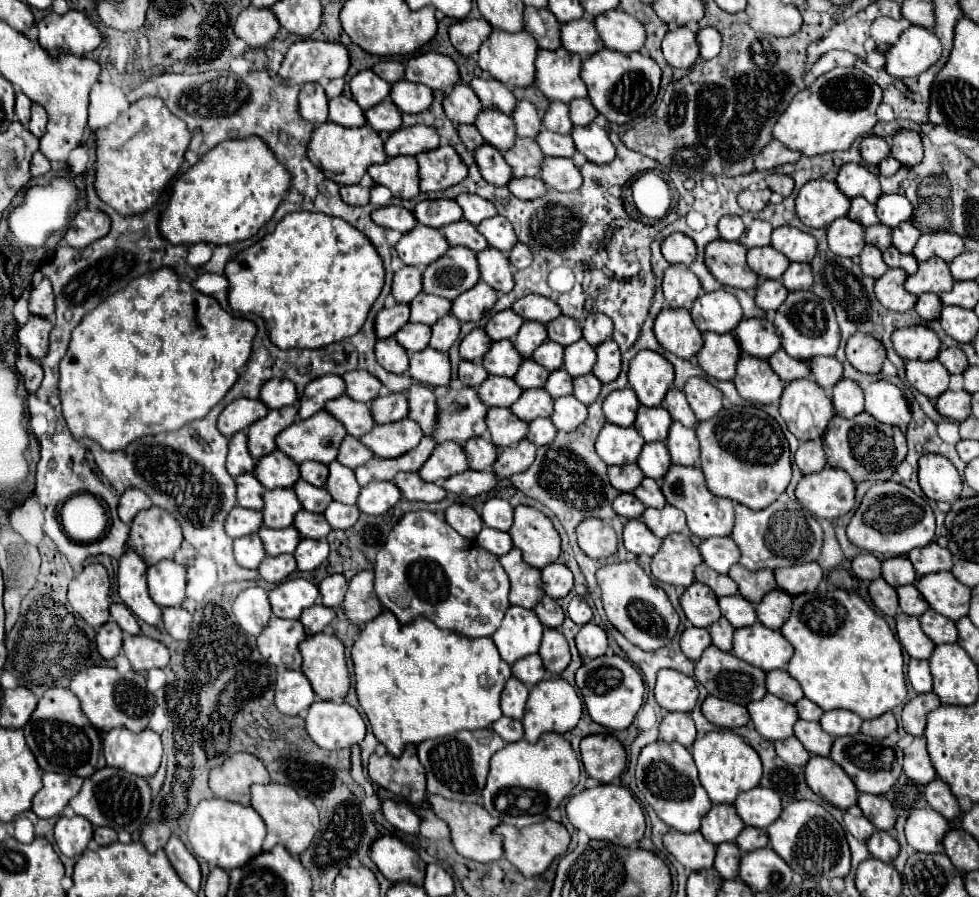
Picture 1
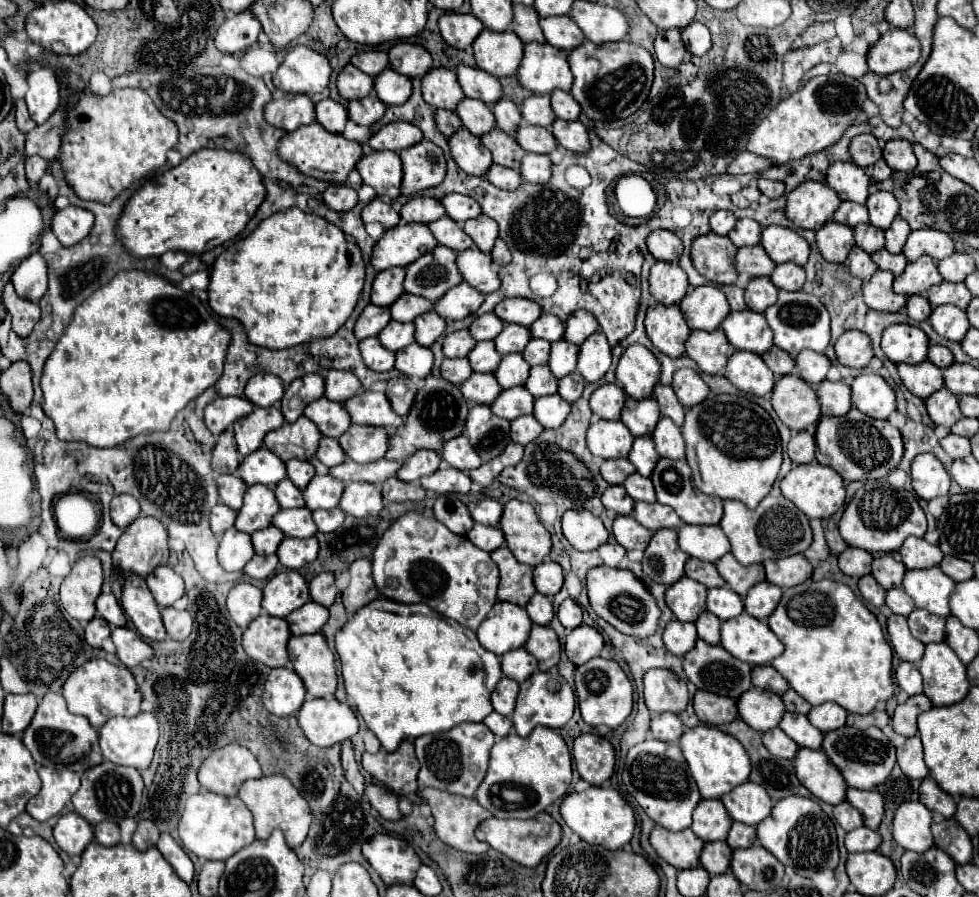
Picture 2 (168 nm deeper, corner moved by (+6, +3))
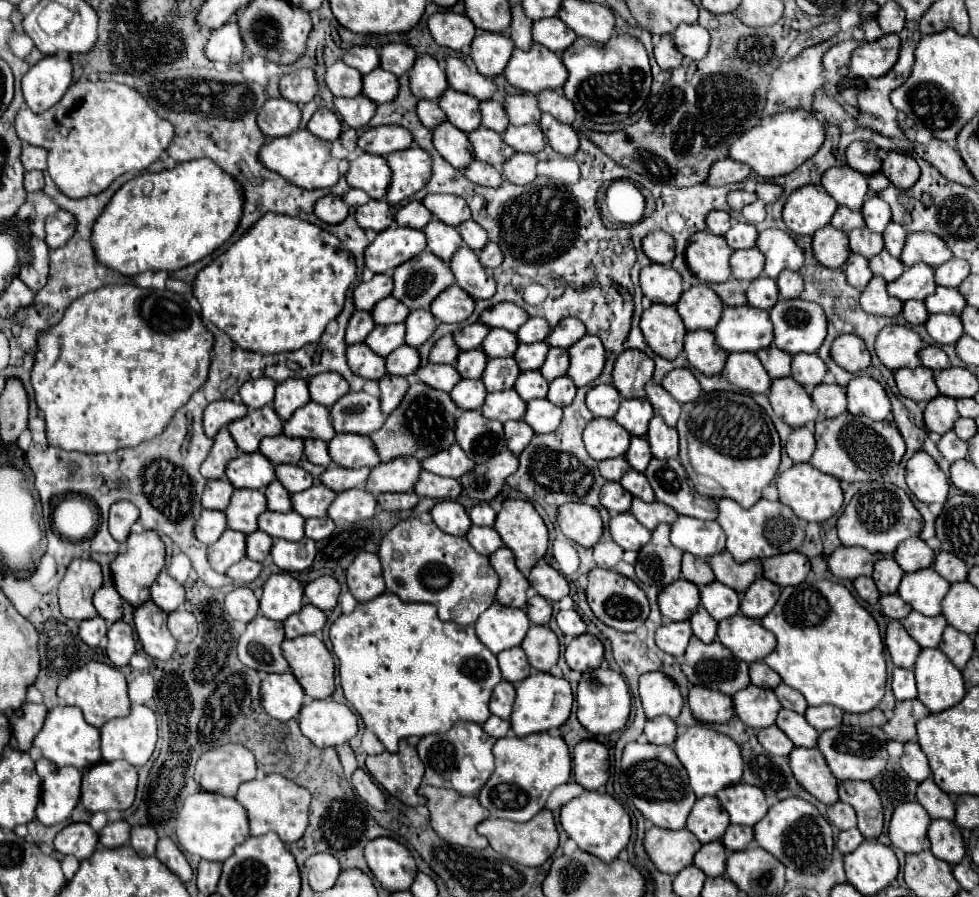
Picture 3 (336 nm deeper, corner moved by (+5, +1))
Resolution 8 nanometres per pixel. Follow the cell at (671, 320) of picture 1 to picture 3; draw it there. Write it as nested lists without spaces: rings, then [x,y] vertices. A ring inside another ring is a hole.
[[[658,303],[646,309],[642,313],[640,329],[644,333],[646,343],[656,355],[674,361],[682,353],[686,327],[674,305],[664,307]]]

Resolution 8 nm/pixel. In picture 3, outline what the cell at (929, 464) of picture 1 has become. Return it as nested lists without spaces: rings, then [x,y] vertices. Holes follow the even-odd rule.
[[[924,451],[916,453],[906,463],[908,489],[924,503],[946,503],[948,477]]]

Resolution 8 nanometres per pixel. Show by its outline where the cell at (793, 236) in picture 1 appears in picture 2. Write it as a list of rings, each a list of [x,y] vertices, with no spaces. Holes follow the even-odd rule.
[[[769,225],[761,233],[761,243],[767,255],[779,265],[793,261],[797,265],[805,265],[809,257],[809,243],[797,235],[793,229],[779,227],[779,225]]]

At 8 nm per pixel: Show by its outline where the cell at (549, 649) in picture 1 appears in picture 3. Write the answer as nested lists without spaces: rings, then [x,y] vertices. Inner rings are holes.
[[[532,625],[522,645],[530,665],[538,671],[550,671],[558,663],[558,637],[546,625]]]

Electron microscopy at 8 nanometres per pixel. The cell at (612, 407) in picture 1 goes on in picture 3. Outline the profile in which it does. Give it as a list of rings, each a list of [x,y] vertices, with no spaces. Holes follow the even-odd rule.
[[[596,385],[586,395],[586,405],[594,417],[612,419],[620,407],[620,393],[614,385]]]

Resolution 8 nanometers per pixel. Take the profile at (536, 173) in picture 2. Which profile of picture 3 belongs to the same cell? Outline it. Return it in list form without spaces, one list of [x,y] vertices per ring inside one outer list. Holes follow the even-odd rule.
[[[514,153],[514,157],[510,157],[504,163],[504,177],[516,185],[528,185],[536,179],[536,165],[538,159],[536,155],[530,153]]]

